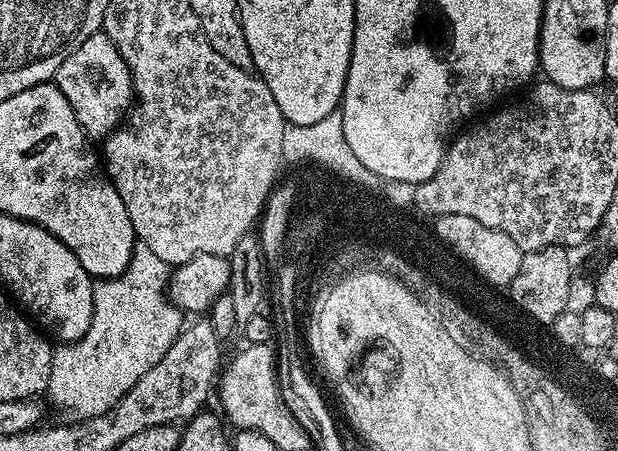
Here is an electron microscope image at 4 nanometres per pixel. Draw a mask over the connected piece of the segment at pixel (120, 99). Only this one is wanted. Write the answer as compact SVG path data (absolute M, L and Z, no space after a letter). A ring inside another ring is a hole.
M102 33L90 35L88 39L78 43L73 49L73 53L69 53L69 57L65 57L65 61L61 61L61 69L57 69L53 82L56 87L61 89L61 93L65 93L65 101L69 101L69 105L73 105L73 113L83 132L92 140L96 139L95 141L102 140L120 126L124 122L125 112L133 103L131 71L125 65L117 45L113 45L111 38Z

